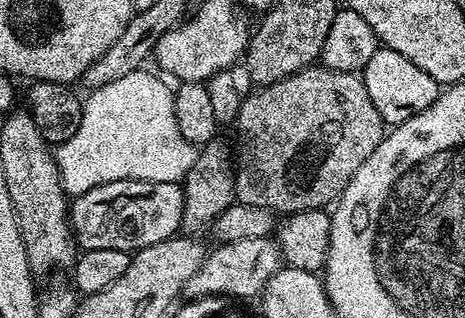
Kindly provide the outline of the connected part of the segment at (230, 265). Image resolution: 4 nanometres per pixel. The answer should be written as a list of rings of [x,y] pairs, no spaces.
[[[271,237],[258,239],[234,240],[216,246],[217,250],[207,255],[204,263],[186,280],[183,297],[197,299],[216,295],[233,298],[252,298],[263,295],[264,285],[282,269],[280,247]]]

